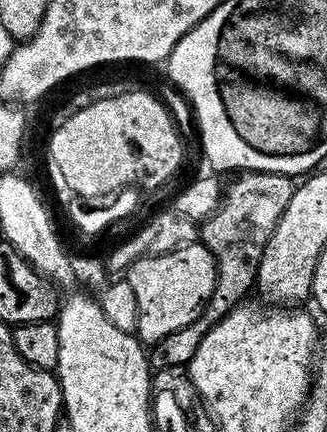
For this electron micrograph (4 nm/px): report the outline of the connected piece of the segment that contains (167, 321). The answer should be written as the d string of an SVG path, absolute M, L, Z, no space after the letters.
M203 242L190 243L164 255L146 255L127 268L125 277L129 285L133 285L133 293L137 296L138 338L150 345L161 341L161 337L169 337L169 333L177 333L177 329L185 329L185 325L192 323L202 311L203 304L215 288L215 258Z

